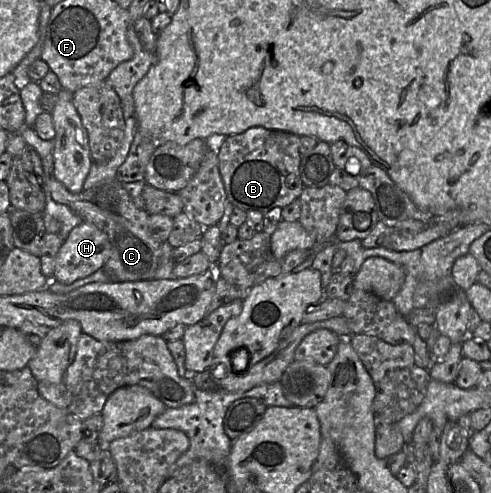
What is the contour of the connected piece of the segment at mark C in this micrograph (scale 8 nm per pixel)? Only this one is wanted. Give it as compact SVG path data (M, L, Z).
M47 172L46 185L54 201L68 206L83 222L94 224L108 235L110 256L102 268L110 276L111 282L134 282L152 278L159 264L162 242L154 238L149 228L149 214L135 206L120 181L103 180L90 189L72 193L56 179L54 172Z

